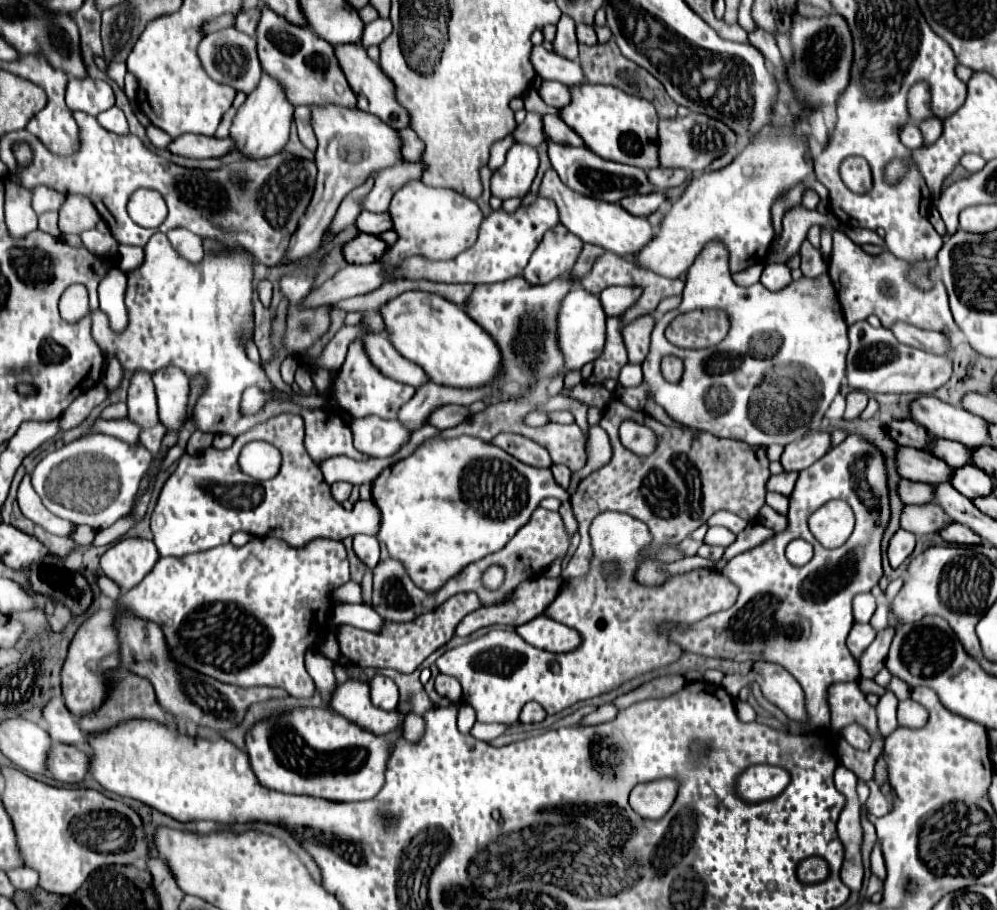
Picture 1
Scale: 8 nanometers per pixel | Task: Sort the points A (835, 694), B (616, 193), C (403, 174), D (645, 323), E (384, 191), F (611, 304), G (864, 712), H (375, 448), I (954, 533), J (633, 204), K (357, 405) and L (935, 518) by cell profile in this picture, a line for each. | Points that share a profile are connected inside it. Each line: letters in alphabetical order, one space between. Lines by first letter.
A G
B
C E
D
F
H
I
J
K
L

